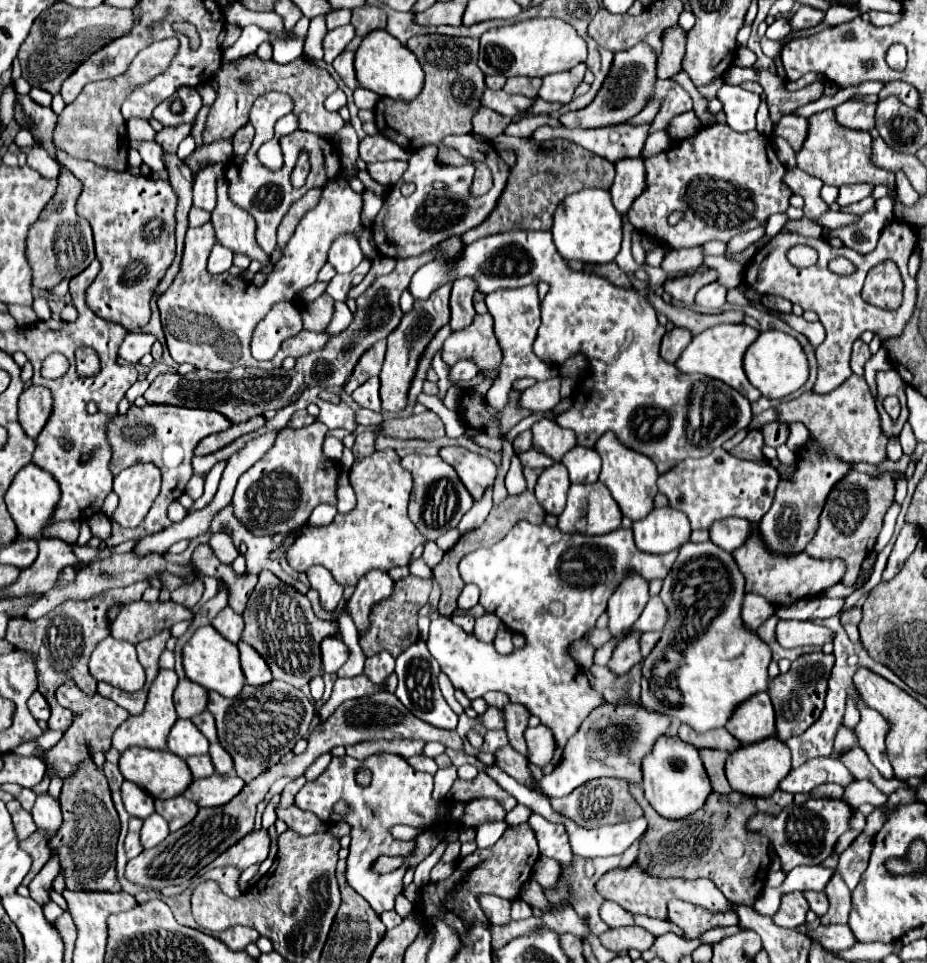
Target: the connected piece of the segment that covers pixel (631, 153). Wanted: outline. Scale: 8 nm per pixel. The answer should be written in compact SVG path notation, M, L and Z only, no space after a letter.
M648 124L644 126L608 126L608 128L594 128L594 130L568 130L568 128L552 128L552 126L540 126L530 136L536 142L552 140L552 138L566 138L582 148L616 162L620 158L638 158L640 150L644 146L644 140L648 136Z

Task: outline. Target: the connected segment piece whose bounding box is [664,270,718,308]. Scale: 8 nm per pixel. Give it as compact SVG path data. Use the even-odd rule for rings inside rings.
M708 270L704 274L692 274L692 276L678 276L678 278L670 278L668 282L664 282L664 290L674 298L678 300L682 306L690 308L694 306L694 296L696 292L714 282L718 278L718 272L716 270Z

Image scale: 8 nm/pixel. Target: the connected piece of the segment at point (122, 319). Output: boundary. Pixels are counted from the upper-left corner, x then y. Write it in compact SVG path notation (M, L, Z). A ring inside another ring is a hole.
M56 150L56 156L82 182L76 212L92 226L96 258L102 264L98 278L86 292L86 302L98 316L120 322L130 332L142 330L150 320L154 290L176 256L176 194L170 182L162 178L114 172L94 162L74 160L62 150Z

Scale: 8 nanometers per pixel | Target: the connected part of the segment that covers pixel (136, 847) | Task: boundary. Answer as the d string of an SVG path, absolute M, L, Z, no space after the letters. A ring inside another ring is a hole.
M130 818L130 830L128 830L126 844L124 844L128 860L130 860L130 858L136 858L136 856L142 852L142 844L140 844L140 828L142 828L142 820L140 820L140 818Z

